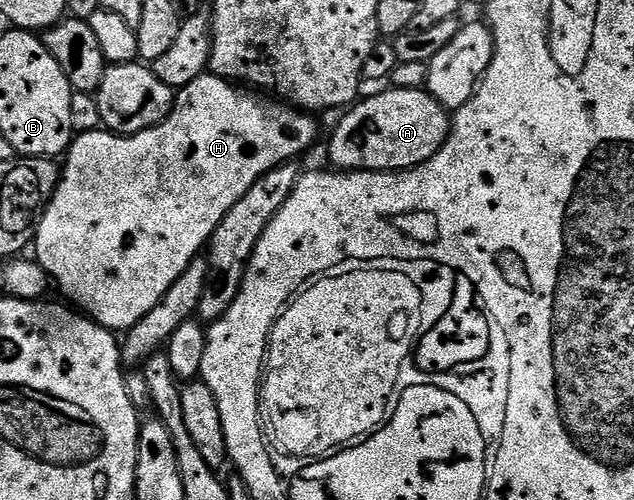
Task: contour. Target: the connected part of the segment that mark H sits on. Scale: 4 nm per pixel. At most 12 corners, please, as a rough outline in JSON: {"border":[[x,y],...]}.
{"border":[[207,72],[77,135],[32,250],[135,326],[309,113]]}

